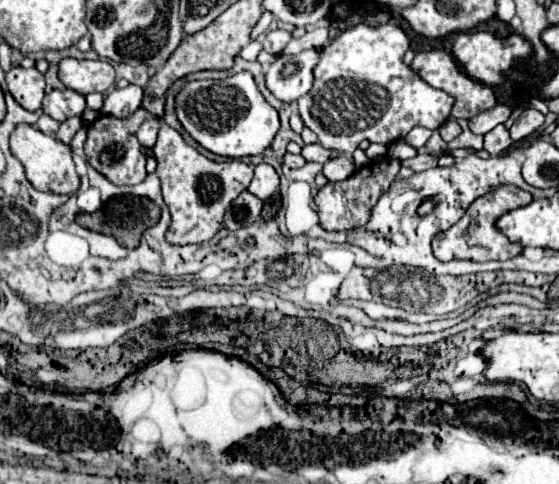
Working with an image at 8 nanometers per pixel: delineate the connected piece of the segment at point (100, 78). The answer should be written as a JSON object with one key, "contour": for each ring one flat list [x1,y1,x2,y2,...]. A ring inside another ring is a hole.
{"contour":[[61,59,57,75,65,83,65,87,71,89,79,87,105,93,113,83,113,67,107,61]]}

